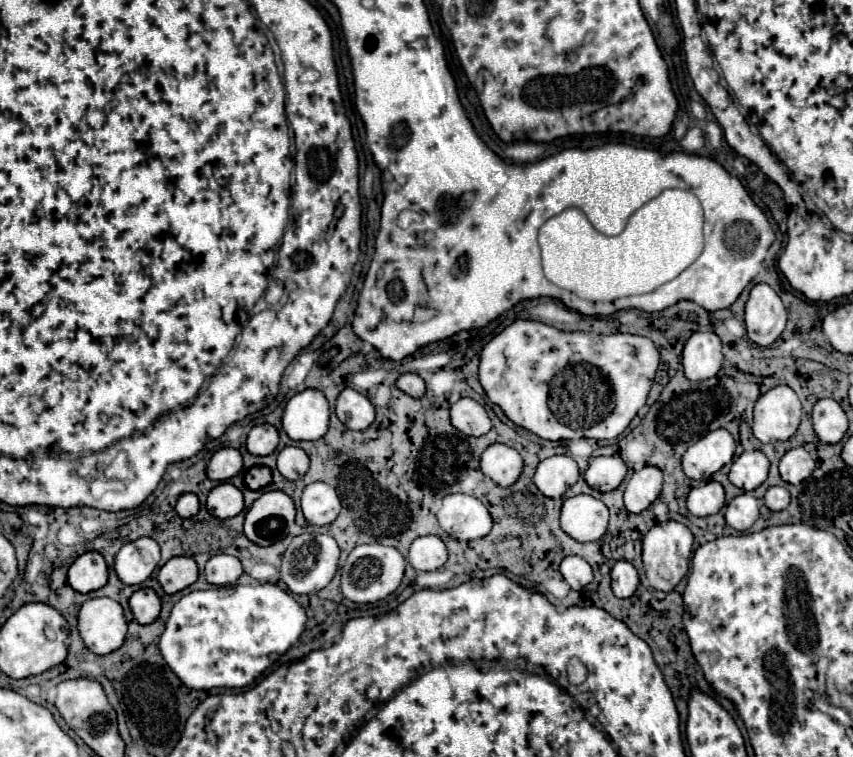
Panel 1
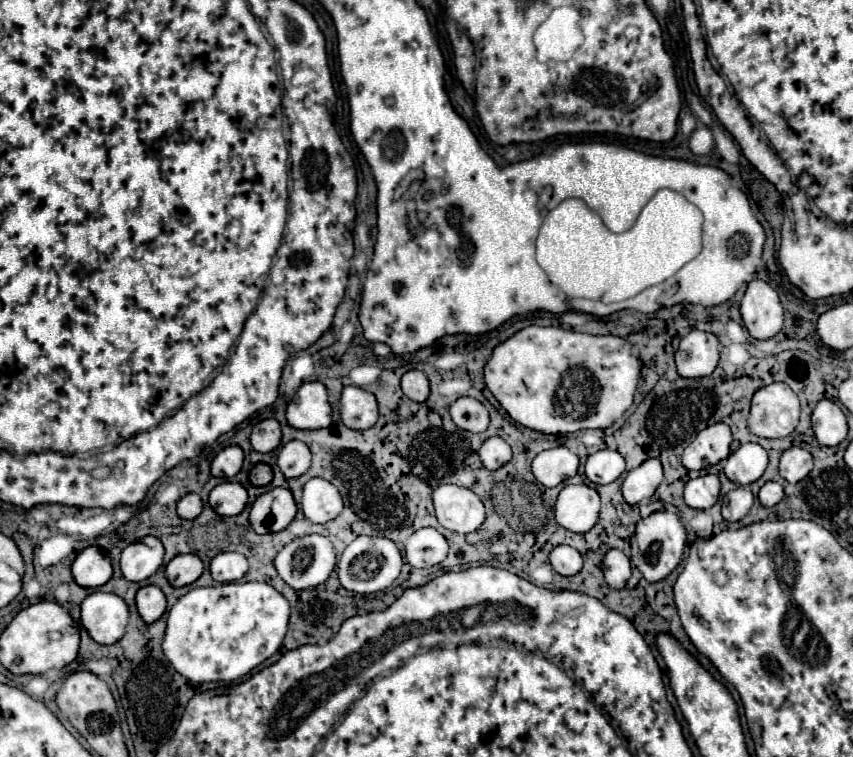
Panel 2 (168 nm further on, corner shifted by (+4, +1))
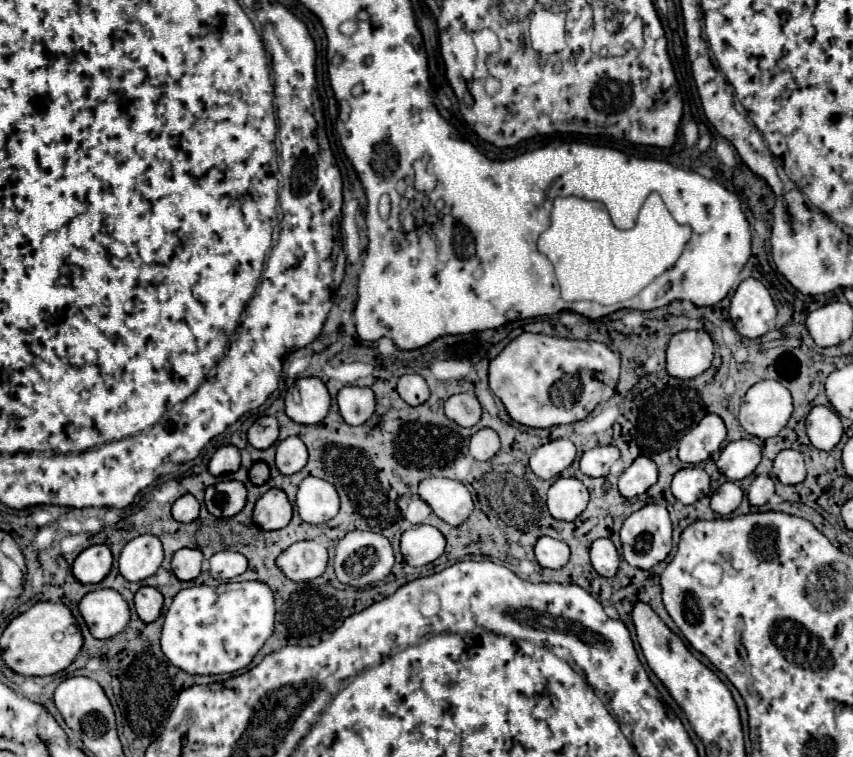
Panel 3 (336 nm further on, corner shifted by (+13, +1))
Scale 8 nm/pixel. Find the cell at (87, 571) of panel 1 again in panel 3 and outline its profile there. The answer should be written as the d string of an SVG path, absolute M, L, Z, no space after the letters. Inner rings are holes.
M90 546L78 554L72 566L72 574L82 584L98 584L110 572L112 552L108 546Z

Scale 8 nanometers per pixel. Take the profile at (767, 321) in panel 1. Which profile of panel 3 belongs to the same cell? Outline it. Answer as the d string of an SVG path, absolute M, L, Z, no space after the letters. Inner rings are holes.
M748 278L736 288L730 302L730 318L746 338L758 338L770 330L776 318L776 306L760 280Z

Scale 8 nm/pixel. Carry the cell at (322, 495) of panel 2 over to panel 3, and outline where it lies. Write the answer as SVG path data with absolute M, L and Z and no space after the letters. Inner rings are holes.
M308 476L300 482L296 494L296 508L304 522L308 524L322 524L336 516L338 512L338 494L332 484L320 480L316 476Z

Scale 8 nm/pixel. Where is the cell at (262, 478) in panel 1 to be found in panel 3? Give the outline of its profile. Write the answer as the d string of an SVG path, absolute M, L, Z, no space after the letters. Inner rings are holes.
M256 462L256 464L252 464L248 476L250 476L252 484L264 484L268 480L268 476L270 476L270 470L268 470L266 462Z

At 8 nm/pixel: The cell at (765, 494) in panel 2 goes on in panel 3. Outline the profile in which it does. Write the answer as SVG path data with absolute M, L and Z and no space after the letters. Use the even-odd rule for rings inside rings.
M756 476L748 490L748 500L752 506L764 506L774 494L774 482L770 476Z

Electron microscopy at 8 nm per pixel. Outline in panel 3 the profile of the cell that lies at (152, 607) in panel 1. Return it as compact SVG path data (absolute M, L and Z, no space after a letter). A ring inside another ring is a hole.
M142 586L136 596L134 596L134 606L136 606L136 614L140 616L142 622L154 622L160 616L162 610L162 594L152 588L152 586Z

